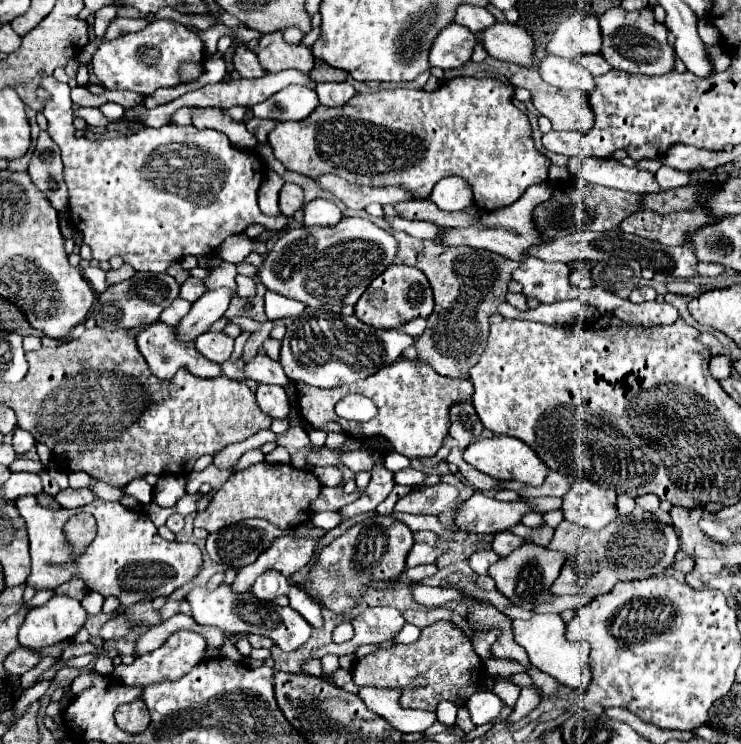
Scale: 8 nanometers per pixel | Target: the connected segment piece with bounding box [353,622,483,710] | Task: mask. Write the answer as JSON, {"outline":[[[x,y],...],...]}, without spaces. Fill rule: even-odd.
{"outline":[[[435,622],[429,626],[429,632],[423,630],[417,642],[413,644],[397,644],[393,648],[377,650],[375,654],[363,656],[353,666],[353,682],[365,686],[385,686],[385,688],[401,688],[401,704],[405,708],[419,710],[435,710],[439,700],[453,700],[461,704],[457,698],[457,690],[467,684],[481,682],[483,668],[481,658],[473,652],[471,640],[455,628],[451,622]],[[439,642],[439,646],[437,646]],[[423,676],[427,680],[421,688],[411,688],[411,680]]]}

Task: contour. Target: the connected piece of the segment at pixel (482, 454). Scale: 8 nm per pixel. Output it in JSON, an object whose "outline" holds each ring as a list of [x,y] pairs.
{"outline":[[[493,436],[493,438],[479,438],[475,442],[471,442],[465,450],[463,450],[463,458],[465,462],[469,462],[471,466],[475,466],[477,470],[489,474],[491,478],[497,480],[519,480],[531,486],[539,486],[543,484],[545,476],[547,476],[547,466],[543,460],[539,460],[539,456],[521,440],[511,438],[511,436]]]}

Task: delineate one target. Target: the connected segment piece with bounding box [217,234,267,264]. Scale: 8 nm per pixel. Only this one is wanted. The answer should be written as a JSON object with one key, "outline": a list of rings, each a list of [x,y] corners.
{"outline":[[[237,234],[237,236],[231,236],[229,240],[225,240],[225,244],[221,244],[219,246],[219,250],[217,250],[217,254],[223,258],[223,260],[227,260],[227,262],[239,262],[239,250],[241,252],[259,252],[261,256],[267,252],[265,250],[265,244],[263,242],[253,242],[253,240],[249,240],[245,234]]]}

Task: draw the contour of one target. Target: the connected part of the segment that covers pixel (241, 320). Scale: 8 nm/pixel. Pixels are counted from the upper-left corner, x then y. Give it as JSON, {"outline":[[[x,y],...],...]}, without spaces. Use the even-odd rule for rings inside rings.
{"outline":[[[234,317],[228,320],[229,323],[236,324],[241,327],[242,331],[254,333],[260,329],[262,323],[246,317]]]}

